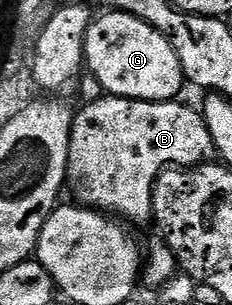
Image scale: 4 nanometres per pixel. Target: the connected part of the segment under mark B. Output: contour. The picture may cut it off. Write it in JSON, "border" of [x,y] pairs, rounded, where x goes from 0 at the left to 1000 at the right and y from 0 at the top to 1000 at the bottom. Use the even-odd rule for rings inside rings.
{"border":[[[444,308],[414,334],[353,341],[332,357],[302,430],[302,548],[315,574],[336,574],[336,643],[353,652],[341,659],[366,679],[487,702],[565,738],[647,734],[664,705],[664,603],[681,574],[737,544],[828,551],[927,521],[914,439],[897,439],[866,364],[767,338],[763,325],[573,328]]]}

